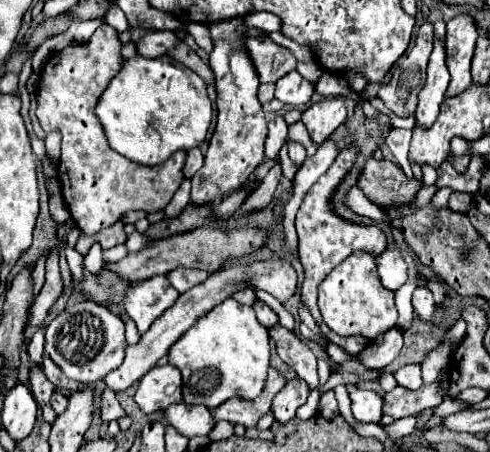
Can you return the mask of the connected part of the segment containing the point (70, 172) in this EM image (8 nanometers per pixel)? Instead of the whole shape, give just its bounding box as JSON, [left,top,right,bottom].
[37,25,187,235]

